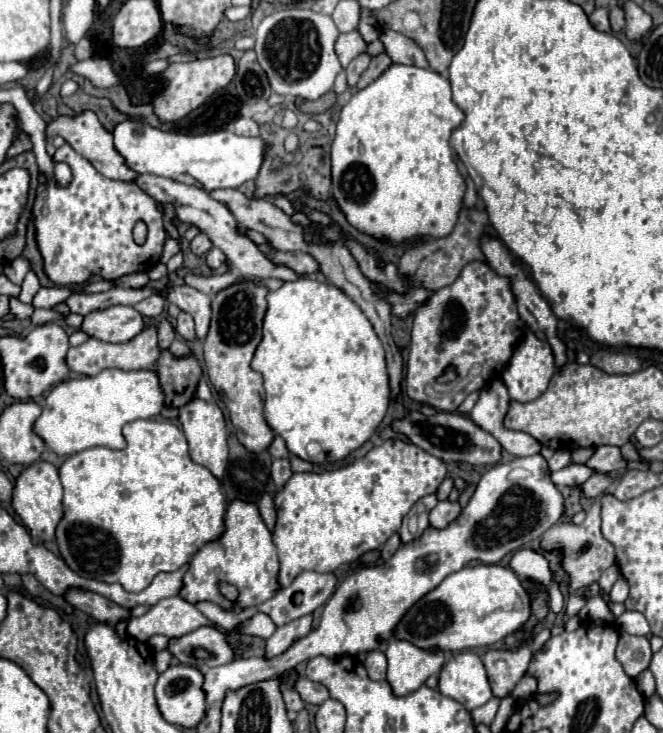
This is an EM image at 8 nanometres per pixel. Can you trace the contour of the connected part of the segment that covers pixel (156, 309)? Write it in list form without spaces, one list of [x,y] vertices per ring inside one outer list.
[[[154,293],[154,295],[146,297],[144,301],[136,303],[136,305],[134,305],[134,309],[136,309],[138,313],[146,315],[146,317],[158,317],[158,315],[164,311],[164,305],[166,305],[166,299],[164,299],[162,295]]]

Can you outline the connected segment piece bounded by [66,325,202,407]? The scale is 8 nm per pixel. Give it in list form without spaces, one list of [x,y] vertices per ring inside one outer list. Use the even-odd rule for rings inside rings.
[[[146,325],[142,329],[142,333],[138,333],[134,339],[130,339],[126,343],[104,343],[104,341],[90,337],[82,345],[70,347],[66,361],[68,361],[68,367],[80,375],[98,375],[104,369],[122,369],[122,371],[150,369],[150,371],[156,371],[156,375],[160,379],[160,387],[164,391],[164,403],[170,407],[184,407],[186,403],[190,403],[194,399],[196,387],[202,377],[202,367],[192,353],[176,357],[168,349],[160,347],[154,325]]]

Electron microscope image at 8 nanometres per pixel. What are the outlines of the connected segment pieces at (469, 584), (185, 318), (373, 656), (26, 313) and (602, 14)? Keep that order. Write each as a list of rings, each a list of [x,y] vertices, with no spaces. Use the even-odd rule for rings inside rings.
[[[474,565],[464,567],[452,575],[448,575],[436,589],[426,593],[418,603],[414,603],[404,617],[394,627],[394,639],[410,641],[414,647],[420,647],[424,651],[462,651],[462,649],[474,649],[482,645],[492,645],[506,635],[520,629],[520,625],[530,615],[530,599],[524,587],[520,585],[520,579],[502,565]]]
[[[180,313],[176,319],[176,331],[186,339],[186,341],[196,341],[194,333],[194,319],[188,313]]]
[[[376,649],[376,651],[370,651],[366,655],[366,661],[364,661],[364,667],[368,671],[368,677],[374,679],[374,681],[382,681],[386,679],[386,655],[382,649]]]
[[[10,297],[10,315],[14,315],[16,319],[30,319],[32,313],[34,313],[34,305],[26,305],[16,297]]]
[[[594,9],[594,13],[588,17],[590,25],[598,31],[610,31],[610,23],[608,23],[608,11],[606,9]]]

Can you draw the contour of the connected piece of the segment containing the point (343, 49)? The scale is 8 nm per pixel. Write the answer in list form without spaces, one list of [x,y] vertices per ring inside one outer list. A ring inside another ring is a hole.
[[[352,31],[352,33],[344,33],[344,35],[338,37],[336,53],[338,53],[338,59],[340,59],[342,67],[346,67],[360,53],[368,53],[370,57],[376,57],[376,55],[384,53],[384,45],[382,45],[380,39],[368,43],[368,41],[364,41],[364,37],[358,31]]]

